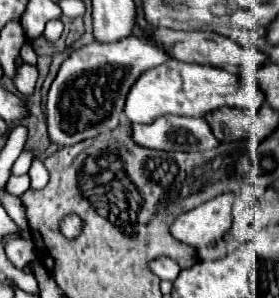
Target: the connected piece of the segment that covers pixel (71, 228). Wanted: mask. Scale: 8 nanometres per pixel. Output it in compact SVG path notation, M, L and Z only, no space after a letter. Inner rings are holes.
M71 214L71 218L63 220L63 234L67 234L67 238L75 238L75 234L79 234L81 230L81 222L79 218L75 218L75 214Z

